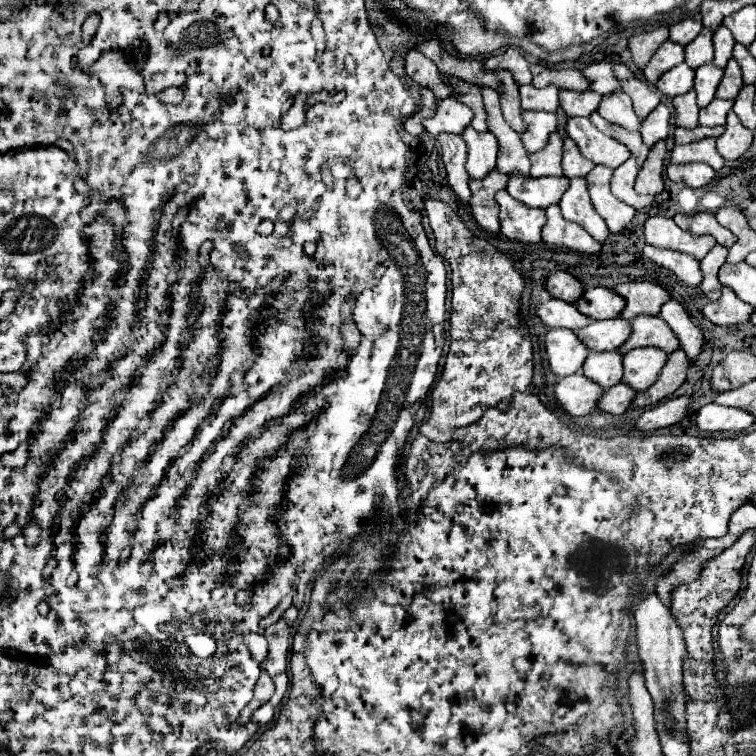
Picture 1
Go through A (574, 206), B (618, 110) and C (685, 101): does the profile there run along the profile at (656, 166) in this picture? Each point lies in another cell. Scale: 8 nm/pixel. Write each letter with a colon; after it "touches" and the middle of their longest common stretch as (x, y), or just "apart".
A: apart
B: apart
C: apart

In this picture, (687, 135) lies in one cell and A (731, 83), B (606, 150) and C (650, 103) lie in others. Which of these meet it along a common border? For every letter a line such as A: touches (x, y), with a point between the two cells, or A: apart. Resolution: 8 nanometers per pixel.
A: apart
B: apart
C: apart

